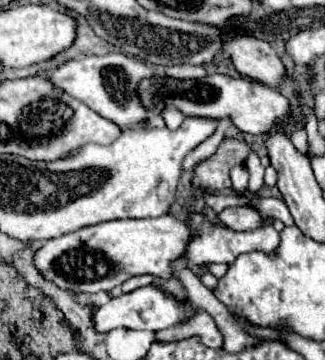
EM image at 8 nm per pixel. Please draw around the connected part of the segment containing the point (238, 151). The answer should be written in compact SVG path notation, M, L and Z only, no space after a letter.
M225 138L212 157L208 157L206 161L200 161L194 167L192 187L196 191L232 189L230 169L234 165L244 163L246 157L248 157L248 143L246 141Z

